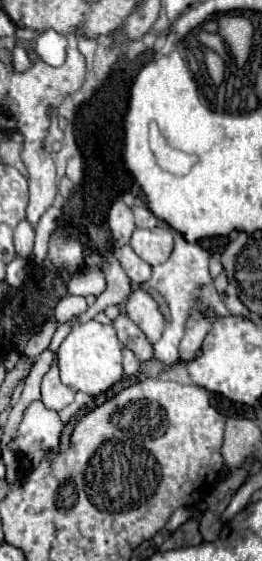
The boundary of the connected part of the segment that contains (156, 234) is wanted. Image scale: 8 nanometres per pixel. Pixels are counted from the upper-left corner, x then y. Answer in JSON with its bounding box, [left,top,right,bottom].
[130,227,172,265]

